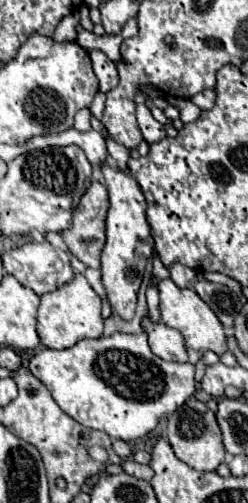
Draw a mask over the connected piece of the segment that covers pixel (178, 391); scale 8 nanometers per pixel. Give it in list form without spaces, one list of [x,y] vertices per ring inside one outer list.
[[[112,333],[110,337],[100,339],[82,339],[68,349],[42,349],[38,351],[30,363],[30,373],[40,379],[58,407],[76,419],[80,425],[90,429],[104,431],[110,439],[136,441],[156,429],[158,421],[170,413],[174,413],[186,399],[196,393],[194,383],[194,365],[192,363],[174,363],[164,361],[154,355],[148,347],[146,335],[128,335],[128,333]]]

